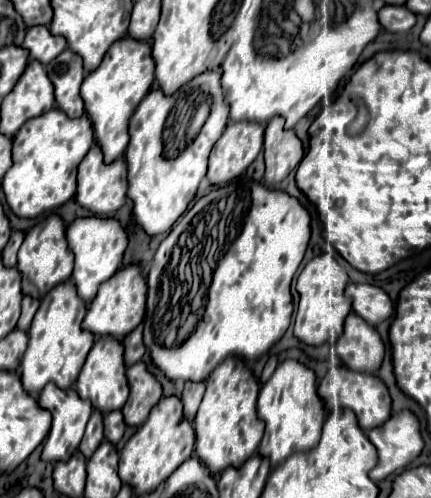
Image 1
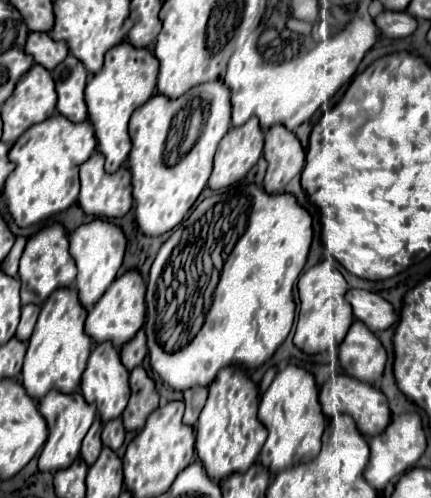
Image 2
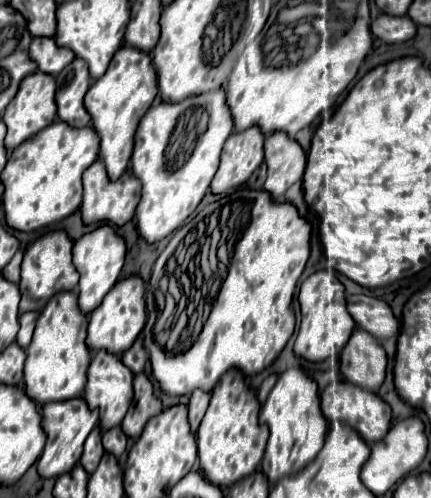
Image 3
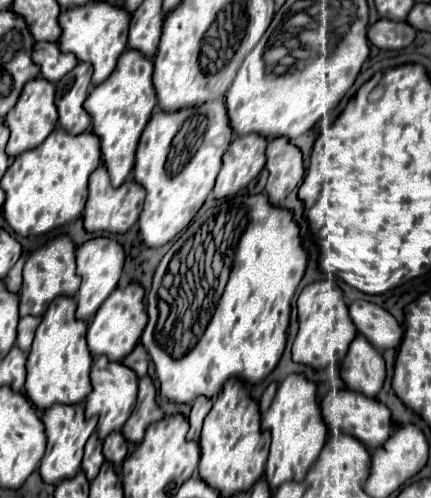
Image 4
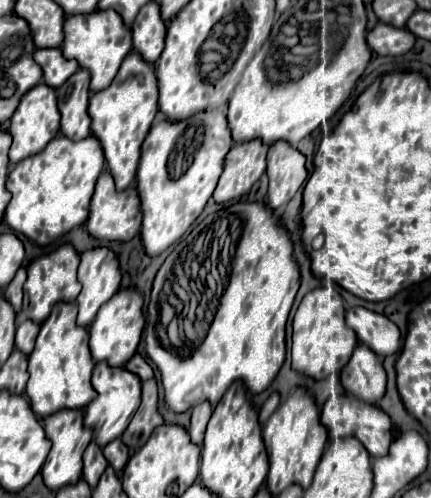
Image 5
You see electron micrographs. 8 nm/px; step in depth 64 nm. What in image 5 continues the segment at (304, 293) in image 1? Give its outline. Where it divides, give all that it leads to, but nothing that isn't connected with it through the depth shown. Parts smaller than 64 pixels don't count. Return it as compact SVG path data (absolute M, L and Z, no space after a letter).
M324 286L308 292L298 306L292 330L292 368L314 380L324 380L330 374L340 372L358 344L356 334L346 326L344 302L336 286Z

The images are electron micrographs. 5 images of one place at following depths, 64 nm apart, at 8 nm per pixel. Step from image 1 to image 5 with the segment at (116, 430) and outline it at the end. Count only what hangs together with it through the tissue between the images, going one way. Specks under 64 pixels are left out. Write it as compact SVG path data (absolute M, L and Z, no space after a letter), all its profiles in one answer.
M118 438L118 440L112 440L102 452L104 452L108 464L110 464L116 472L120 472L120 470L124 468L124 464L128 462L128 458L130 458L128 448L124 446L124 442L122 442L120 438Z

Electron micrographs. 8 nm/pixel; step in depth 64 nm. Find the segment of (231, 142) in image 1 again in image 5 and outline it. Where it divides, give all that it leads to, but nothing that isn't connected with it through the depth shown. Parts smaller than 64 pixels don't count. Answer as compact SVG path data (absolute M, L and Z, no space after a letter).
M260 140L234 144L224 160L224 172L214 192L218 204L238 200L250 192L266 170L268 146Z

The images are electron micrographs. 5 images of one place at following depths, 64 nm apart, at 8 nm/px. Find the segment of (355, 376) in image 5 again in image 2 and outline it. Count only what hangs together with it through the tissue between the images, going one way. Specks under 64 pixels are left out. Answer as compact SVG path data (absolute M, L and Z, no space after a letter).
M354 320L344 342L340 344L338 356L344 374L356 376L356 380L364 380L366 384L378 386L384 374L386 350L362 322Z

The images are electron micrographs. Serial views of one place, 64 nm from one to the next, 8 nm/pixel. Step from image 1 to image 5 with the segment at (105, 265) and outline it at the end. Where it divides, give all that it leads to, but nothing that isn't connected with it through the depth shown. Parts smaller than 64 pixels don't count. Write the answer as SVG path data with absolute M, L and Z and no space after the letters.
M108 248L86 250L80 254L80 258L78 280L82 284L82 292L76 300L78 324L90 326L98 308L118 292L120 270L116 256Z

